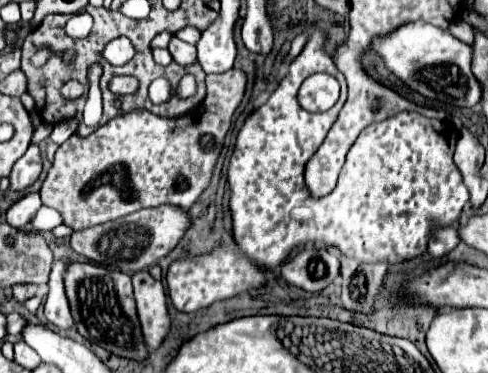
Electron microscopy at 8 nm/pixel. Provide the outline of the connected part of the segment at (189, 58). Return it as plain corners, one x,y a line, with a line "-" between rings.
175,35
171,37
171,43
169,43
169,51
173,55
173,61
177,61
181,67
189,67
197,61
197,51
195,51
195,45
189,45
181,39
177,39

